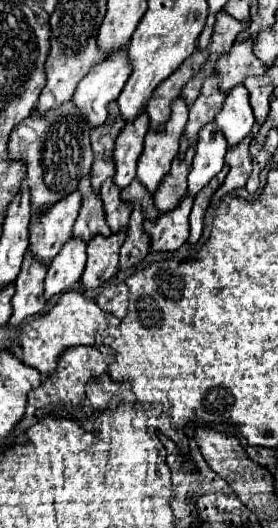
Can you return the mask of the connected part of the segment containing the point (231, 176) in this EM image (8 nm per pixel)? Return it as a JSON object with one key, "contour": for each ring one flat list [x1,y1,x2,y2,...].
{"contour":[[250,136,246,140,242,140,242,146,236,146,234,150,228,150,226,154,226,164,230,168,224,184,218,190,218,196,224,196,236,188,244,188,248,176,252,174,252,160,248,154,248,144,250,144]]}

